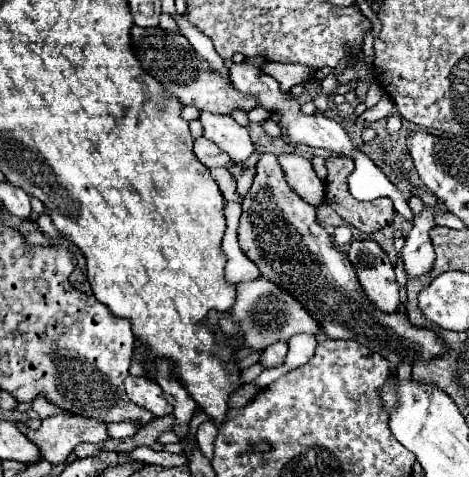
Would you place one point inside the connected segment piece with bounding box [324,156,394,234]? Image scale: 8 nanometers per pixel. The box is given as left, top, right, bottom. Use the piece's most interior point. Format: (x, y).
(368, 217)

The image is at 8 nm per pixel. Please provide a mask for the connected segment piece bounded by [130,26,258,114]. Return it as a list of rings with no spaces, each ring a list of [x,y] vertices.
[[[132,26],[130,30],[132,38],[132,50],[136,58],[140,60],[142,68],[156,78],[166,92],[176,96],[180,104],[184,106],[196,106],[200,112],[212,112],[212,114],[230,114],[234,108],[250,110],[256,104],[252,98],[240,96],[224,78],[220,78],[218,72],[214,72],[206,60],[202,60],[190,42],[182,34],[172,34],[166,30],[144,30],[138,26]]]

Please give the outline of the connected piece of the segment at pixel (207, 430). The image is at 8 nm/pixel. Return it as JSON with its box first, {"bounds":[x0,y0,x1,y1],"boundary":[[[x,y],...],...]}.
{"bounds":[198,424,218,460],"boundary":[[[212,424],[198,428],[198,446],[200,446],[202,454],[208,460],[212,460],[212,456],[214,456],[214,438],[216,438],[216,434],[218,434],[218,430]]]}

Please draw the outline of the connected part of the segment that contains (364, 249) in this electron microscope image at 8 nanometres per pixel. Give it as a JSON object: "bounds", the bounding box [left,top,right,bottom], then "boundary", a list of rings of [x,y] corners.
{"bounds":[348,242,400,314],"boundary":[[[352,242],[348,260],[352,262],[368,300],[372,300],[372,304],[386,314],[400,312],[400,288],[394,276],[394,266],[384,250],[376,242]]]}

